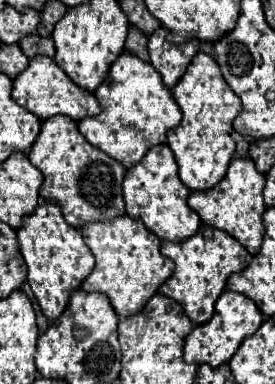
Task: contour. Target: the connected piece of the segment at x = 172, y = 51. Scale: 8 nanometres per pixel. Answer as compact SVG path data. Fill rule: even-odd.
M159 28L157 32L153 32L153 36L149 36L151 64L161 74L167 88L173 88L179 82L179 78L183 76L183 72L191 64L197 50L199 50L197 40L183 44L181 50L175 44L167 42L167 30L165 28Z

